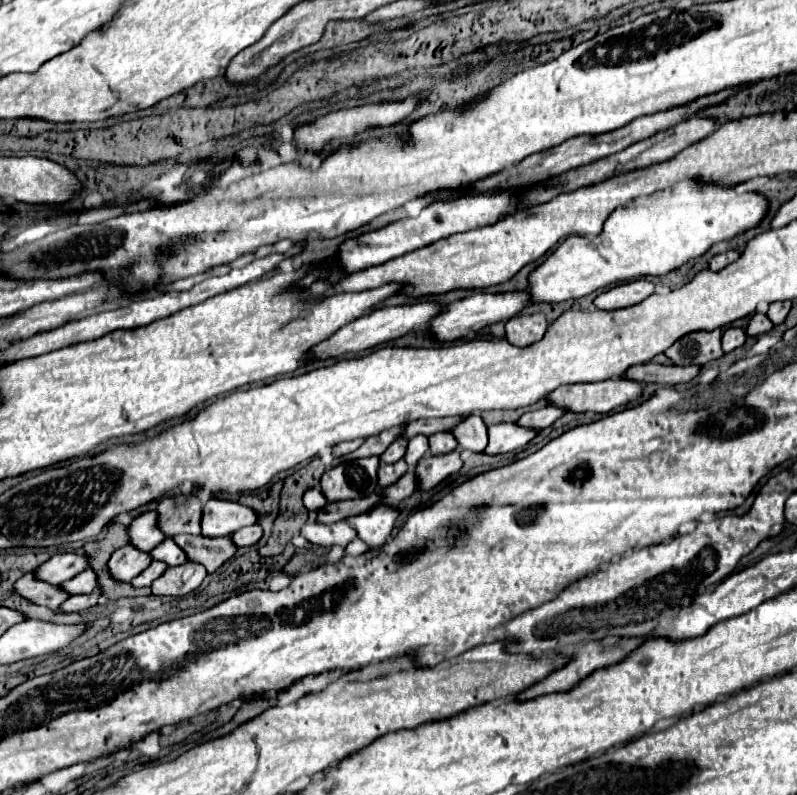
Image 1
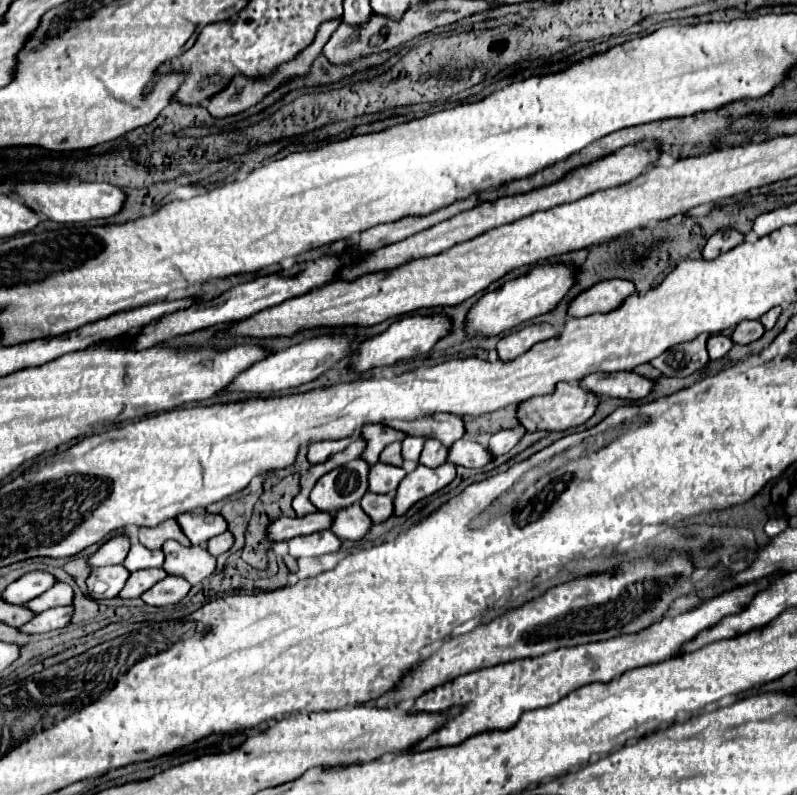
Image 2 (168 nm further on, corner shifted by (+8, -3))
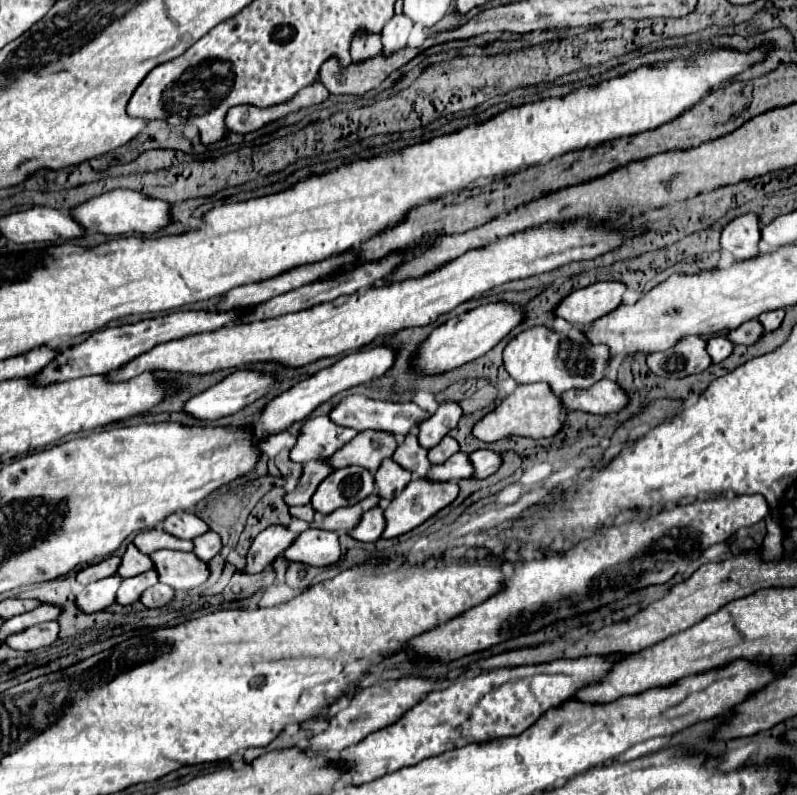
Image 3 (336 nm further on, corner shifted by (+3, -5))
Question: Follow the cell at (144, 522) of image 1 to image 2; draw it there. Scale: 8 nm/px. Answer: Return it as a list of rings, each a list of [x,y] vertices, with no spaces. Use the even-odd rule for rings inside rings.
[[[116,534],[108,542],[104,542],[96,554],[90,556],[90,564],[92,566],[122,564],[128,550],[130,550],[130,538],[126,534]]]

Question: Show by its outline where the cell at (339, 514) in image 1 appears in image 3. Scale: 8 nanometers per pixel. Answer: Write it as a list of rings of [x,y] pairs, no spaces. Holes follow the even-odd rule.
[[[265,528],[265,532],[261,532],[249,552],[247,552],[247,566],[243,568],[245,574],[259,574],[263,572],[279,554],[283,554],[289,544],[293,544],[293,540],[297,538],[295,532],[291,532],[289,528]]]

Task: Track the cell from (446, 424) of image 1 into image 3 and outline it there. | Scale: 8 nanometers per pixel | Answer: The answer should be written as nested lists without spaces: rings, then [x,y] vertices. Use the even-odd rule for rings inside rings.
[[[359,432],[349,444],[325,458],[325,464],[329,464],[333,470],[357,464],[375,474],[381,460],[391,458],[395,448],[397,438],[389,432]]]

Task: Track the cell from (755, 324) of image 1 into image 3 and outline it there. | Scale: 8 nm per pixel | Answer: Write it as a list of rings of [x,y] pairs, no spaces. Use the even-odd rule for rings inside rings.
[[[747,320],[745,324],[741,324],[739,328],[735,328],[733,332],[727,334],[727,338],[733,342],[733,344],[753,344],[759,340],[763,328],[759,324],[759,320]]]

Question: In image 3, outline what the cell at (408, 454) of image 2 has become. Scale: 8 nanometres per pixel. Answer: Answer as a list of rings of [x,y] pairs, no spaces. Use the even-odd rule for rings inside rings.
[[[441,402],[437,412],[423,420],[419,426],[419,444],[425,448],[433,448],[435,444],[441,442],[443,436],[447,436],[449,430],[453,430],[463,416],[463,410],[459,402]]]

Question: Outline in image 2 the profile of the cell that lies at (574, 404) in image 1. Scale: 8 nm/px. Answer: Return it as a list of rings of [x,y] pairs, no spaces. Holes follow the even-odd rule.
[[[562,382],[560,386],[556,386],[554,394],[536,396],[536,398],[530,398],[528,402],[522,402],[518,406],[518,422],[528,432],[536,432],[536,430],[548,430],[548,432],[556,430],[556,432],[562,432],[566,428],[584,424],[594,414],[598,404],[600,404],[600,396],[588,394],[588,390],[584,390],[580,384],[566,384],[566,382]]]

